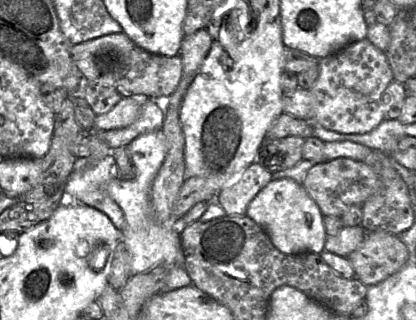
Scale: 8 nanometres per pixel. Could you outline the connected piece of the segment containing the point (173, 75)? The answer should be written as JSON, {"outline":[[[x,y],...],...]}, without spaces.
{"outline":[[[111,33],[73,45],[72,59],[87,82],[116,89],[122,97],[145,95],[149,99],[168,98],[183,76],[180,54],[166,57],[136,45],[125,33]]]}

